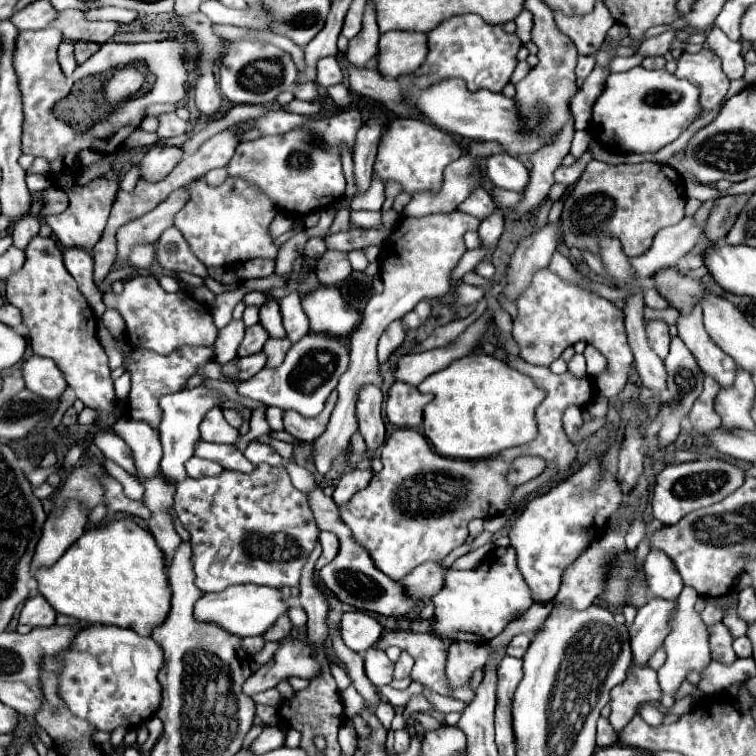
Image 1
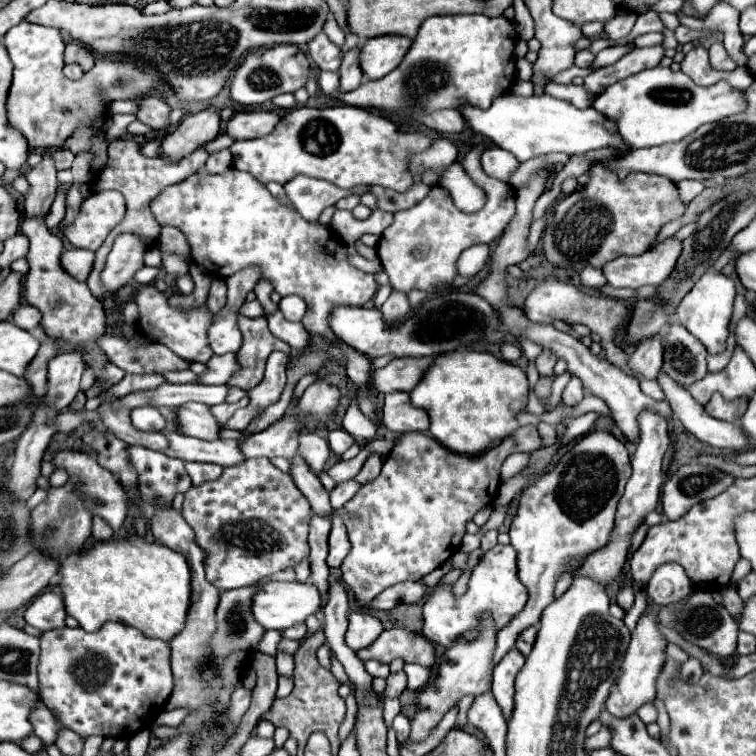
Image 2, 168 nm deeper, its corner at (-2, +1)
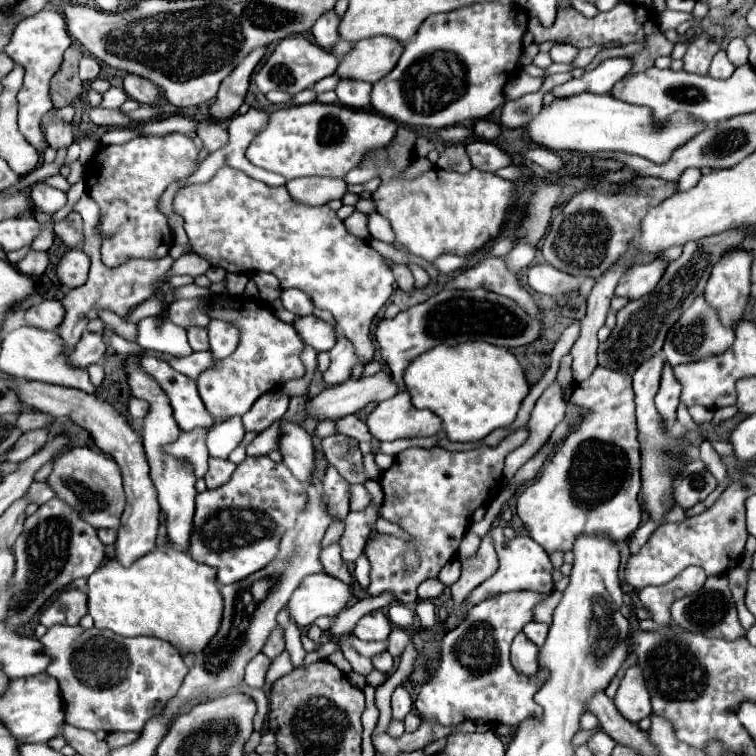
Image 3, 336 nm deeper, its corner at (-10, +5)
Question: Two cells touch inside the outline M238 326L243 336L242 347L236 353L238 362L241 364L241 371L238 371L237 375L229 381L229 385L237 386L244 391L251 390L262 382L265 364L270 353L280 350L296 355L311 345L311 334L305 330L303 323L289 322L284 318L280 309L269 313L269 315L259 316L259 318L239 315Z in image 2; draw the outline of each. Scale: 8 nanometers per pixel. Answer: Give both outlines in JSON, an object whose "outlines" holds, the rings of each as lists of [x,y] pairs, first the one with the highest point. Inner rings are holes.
{"outlines":[[[[280,309],[265,315],[265,318],[273,336],[288,344],[292,354],[299,354],[311,345],[311,334],[305,330],[303,323],[289,322]]],[[[239,315],[238,326],[243,336],[242,347],[236,353],[241,371],[229,381],[229,385],[247,391],[262,382],[270,353],[276,350],[289,353],[291,348],[273,336],[264,315],[259,318]]]]}

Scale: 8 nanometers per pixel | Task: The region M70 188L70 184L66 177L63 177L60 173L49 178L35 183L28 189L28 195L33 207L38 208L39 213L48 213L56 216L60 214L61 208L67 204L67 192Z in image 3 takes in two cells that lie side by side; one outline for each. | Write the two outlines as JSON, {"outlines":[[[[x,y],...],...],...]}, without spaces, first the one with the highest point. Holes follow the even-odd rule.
{"outlines":[[[[60,173],[56,174],[54,176],[51,176],[49,178],[43,179],[39,182],[44,182],[45,184],[48,184],[49,186],[56,187],[59,190],[62,190],[64,193],[67,193],[68,190],[70,190],[70,184],[67,181],[66,177],[63,177]]],[[[44,182],[35,183],[27,192],[33,207],[38,208],[38,214],[48,213],[56,216],[67,204],[67,193]]]]}

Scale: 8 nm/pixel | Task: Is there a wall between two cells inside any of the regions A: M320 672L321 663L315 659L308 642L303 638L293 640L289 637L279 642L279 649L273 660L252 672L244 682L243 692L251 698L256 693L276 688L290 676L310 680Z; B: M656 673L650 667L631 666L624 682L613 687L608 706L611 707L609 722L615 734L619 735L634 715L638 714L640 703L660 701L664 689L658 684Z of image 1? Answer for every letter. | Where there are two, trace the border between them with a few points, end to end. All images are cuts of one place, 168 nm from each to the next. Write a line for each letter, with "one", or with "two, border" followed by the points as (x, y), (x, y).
A: one
B: one

